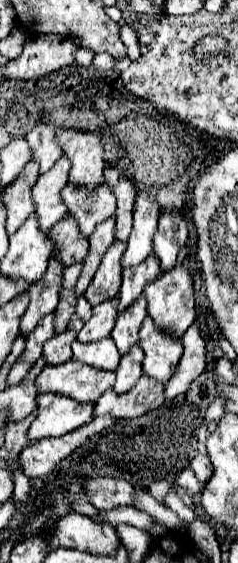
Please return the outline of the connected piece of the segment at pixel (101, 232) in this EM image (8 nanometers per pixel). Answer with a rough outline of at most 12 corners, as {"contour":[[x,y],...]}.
{"contour":[[115,219],[95,227],[87,259],[75,285],[81,297],[91,283],[103,253],[115,241]]}

